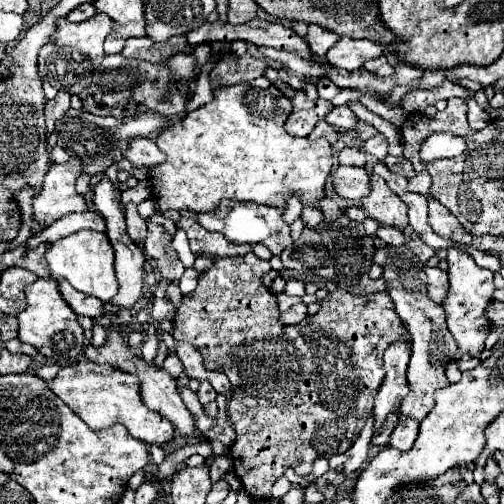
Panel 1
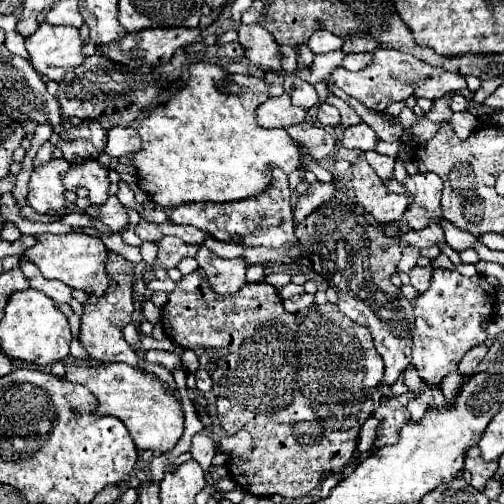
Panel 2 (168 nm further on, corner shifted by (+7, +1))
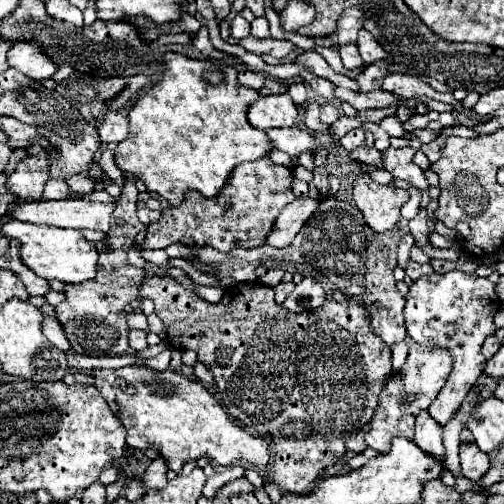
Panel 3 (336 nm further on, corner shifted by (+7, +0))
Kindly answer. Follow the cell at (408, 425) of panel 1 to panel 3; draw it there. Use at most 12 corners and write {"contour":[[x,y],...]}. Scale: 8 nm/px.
{"contour":[[435,345],[409,347],[387,379],[365,441],[387,453],[413,437],[417,413],[445,385],[453,359]]}

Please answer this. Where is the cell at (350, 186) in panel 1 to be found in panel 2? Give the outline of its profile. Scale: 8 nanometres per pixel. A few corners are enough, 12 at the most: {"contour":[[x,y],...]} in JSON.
{"contour":[[315,182],[299,196],[293,222],[299,224],[337,190],[331,182]]}

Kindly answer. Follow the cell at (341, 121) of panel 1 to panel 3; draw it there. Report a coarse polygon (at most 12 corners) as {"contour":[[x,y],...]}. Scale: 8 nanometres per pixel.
{"contour":[[333,103],[321,105],[321,121],[333,125],[341,111]]}

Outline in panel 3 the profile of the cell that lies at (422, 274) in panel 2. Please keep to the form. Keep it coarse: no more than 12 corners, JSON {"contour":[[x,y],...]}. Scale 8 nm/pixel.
{"contour":[[409,261],[405,273],[413,281],[431,275],[433,267]]}

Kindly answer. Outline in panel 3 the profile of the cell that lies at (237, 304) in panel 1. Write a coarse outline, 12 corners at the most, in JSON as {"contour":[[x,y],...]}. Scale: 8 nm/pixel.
{"contour":[[149,277],[169,345],[271,441],[281,491],[345,457],[391,377],[357,301],[207,303]]}

